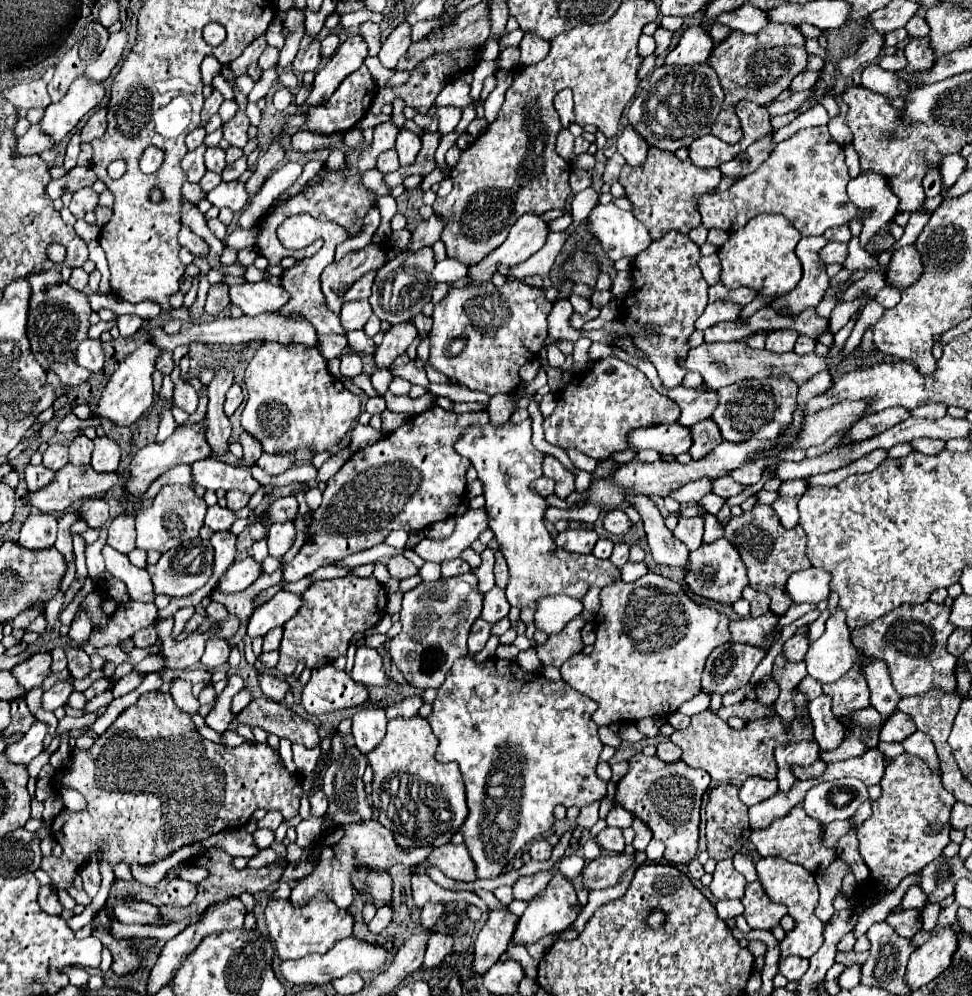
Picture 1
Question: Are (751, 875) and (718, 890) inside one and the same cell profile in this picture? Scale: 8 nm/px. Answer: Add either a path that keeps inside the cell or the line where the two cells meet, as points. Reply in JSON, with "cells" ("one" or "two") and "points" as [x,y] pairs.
{"cells":"two","points":[[732,859],[734,867],[744,876],[746,883]]}

